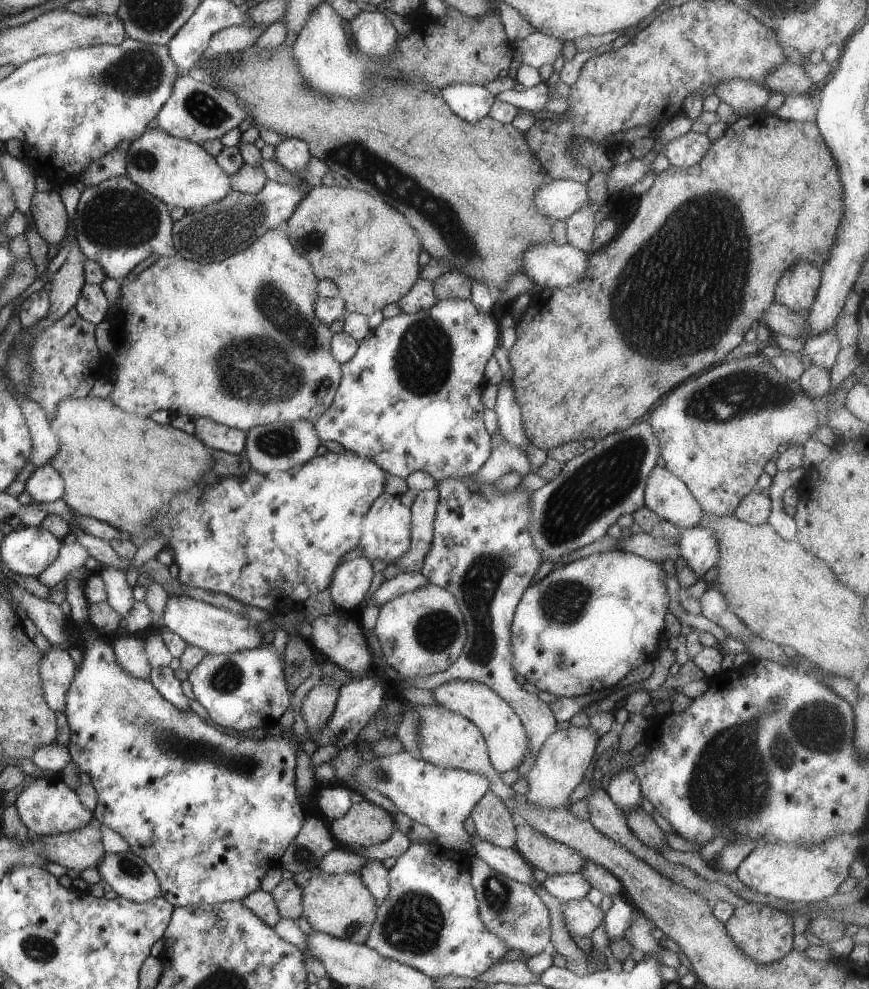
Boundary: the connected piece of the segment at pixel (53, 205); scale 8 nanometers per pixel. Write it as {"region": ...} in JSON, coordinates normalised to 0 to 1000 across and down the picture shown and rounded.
{"region":[[[59,190],[41,194],[36,206],[38,226],[58,250],[64,250],[77,237],[78,218],[69,197]]]}

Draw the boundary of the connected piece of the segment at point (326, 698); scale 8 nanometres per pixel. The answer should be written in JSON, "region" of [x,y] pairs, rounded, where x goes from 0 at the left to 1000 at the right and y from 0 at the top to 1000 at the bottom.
{"region":[[[367,690],[352,702],[345,719],[356,740],[375,734],[389,705],[390,696],[373,690]]]}

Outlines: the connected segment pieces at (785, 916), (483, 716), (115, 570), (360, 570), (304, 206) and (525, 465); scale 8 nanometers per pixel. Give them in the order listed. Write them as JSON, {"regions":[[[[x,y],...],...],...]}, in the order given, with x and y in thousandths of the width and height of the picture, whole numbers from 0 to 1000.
{"regions":[[[[873,912],[852,913],[834,933],[845,952],[872,975],[883,976],[904,967],[911,961],[915,929],[904,921]]],[[[519,688],[496,698],[504,713],[542,728],[558,746],[563,767],[574,781],[591,779],[610,758],[608,745],[595,720],[572,700],[547,688]]],[[[117,571],[109,578],[114,580],[120,589],[127,613],[136,619],[139,627],[144,626],[155,610],[152,602],[153,595],[147,589],[145,577],[133,571]]],[[[423,563],[391,569],[377,594],[388,617],[400,620],[417,615],[417,608],[425,603],[429,582],[428,567]]],[[[362,187],[329,225],[333,242],[341,255],[357,265],[361,277],[368,283],[380,282],[387,287],[399,316],[414,316],[425,321],[433,313],[441,313],[449,306],[457,306],[483,281],[481,259],[487,249],[479,234],[472,226],[467,226],[465,218],[458,212],[422,194],[405,189],[397,191]]],[[[579,439],[565,440],[565,458],[557,471],[548,478],[554,488],[570,488],[580,479],[593,475],[601,482],[610,478],[610,467],[606,459],[597,451],[585,447]]]]}

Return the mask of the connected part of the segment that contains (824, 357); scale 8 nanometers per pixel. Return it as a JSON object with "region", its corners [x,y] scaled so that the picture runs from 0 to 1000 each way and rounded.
{"region":[[[962,328],[952,332],[946,338],[928,345],[922,356],[926,356],[934,367],[947,370],[954,375],[962,368],[968,352],[962,339]]]}

